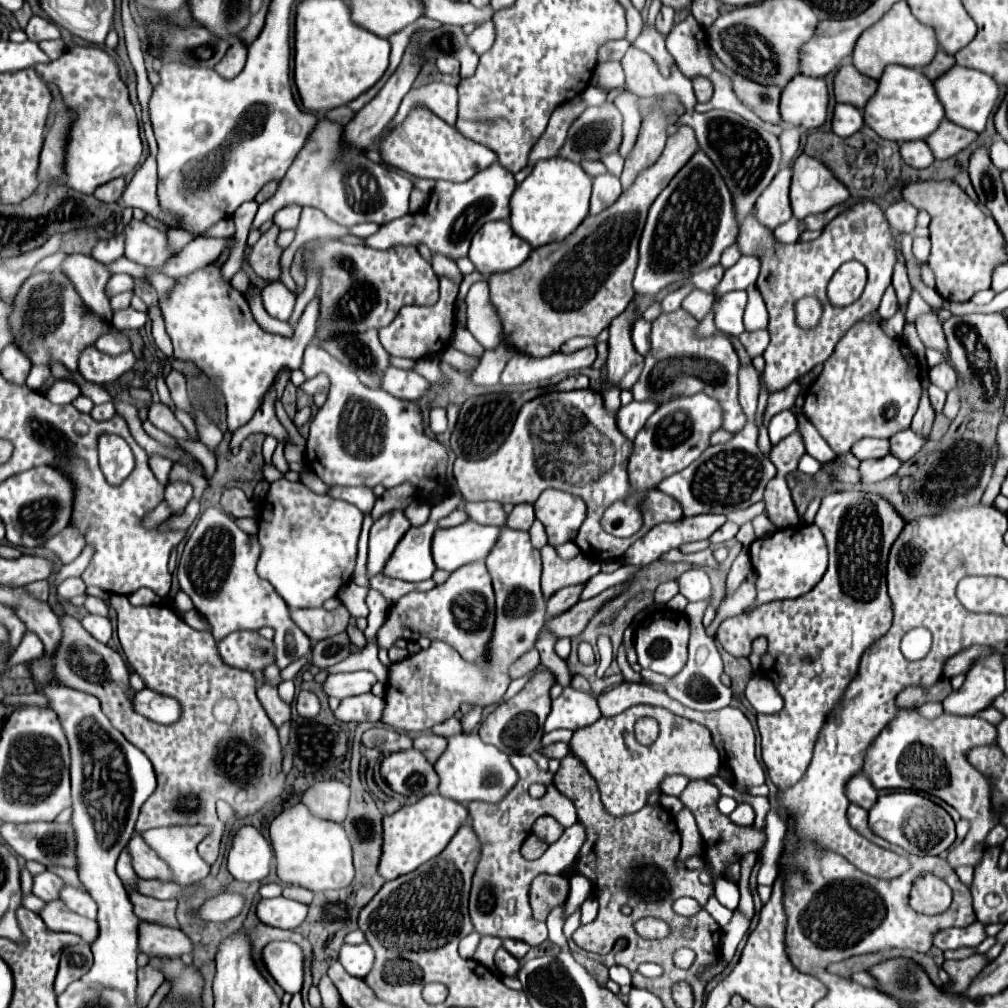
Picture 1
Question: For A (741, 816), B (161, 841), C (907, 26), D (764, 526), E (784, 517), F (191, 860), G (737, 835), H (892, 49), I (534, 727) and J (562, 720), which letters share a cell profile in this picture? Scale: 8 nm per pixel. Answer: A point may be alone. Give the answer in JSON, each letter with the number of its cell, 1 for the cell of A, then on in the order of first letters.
{"A":1,"B":2,"C":3,"D":4,"E":5,"F":2,"G":6,"H":3,"I":7,"J":8}

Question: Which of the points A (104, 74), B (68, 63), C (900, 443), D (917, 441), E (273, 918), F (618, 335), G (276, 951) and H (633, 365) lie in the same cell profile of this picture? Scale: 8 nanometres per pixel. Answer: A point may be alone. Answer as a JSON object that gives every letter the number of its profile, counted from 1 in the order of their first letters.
{"A":1,"B":1,"C":2,"D":2,"E":3,"F":4,"G":5,"H":4}

